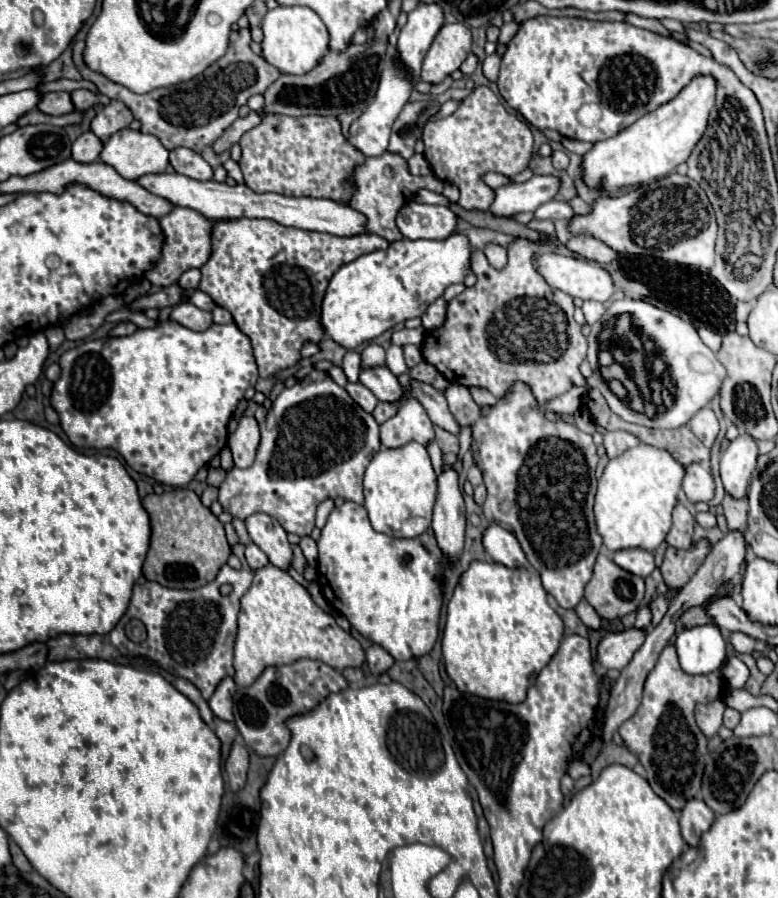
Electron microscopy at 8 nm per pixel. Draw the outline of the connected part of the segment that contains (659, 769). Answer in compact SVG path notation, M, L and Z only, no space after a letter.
M667 645L645 681L643 703L635 717L619 727L619 735L627 745L625 749L637 755L645 767L643 777L675 813L681 813L687 801L699 797L705 759L709 755L709 739L699 731L693 709L697 703L711 703L719 695L723 695L723 679L719 673L687 675L679 667L675 647Z

